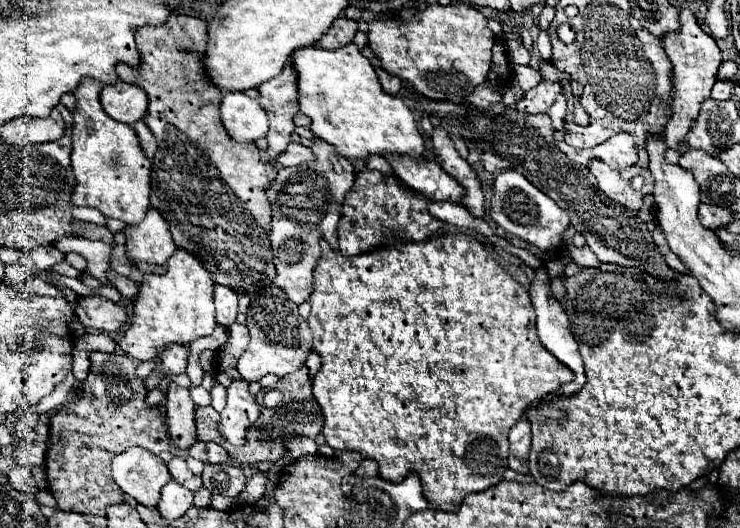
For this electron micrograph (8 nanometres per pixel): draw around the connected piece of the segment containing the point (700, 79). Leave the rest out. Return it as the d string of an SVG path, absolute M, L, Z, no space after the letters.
M680 10L680 28L664 34L662 46L666 56L672 62L672 90L670 90L670 118L664 126L664 138L668 148L674 148L678 140L686 138L690 122L698 116L700 104L710 96L710 90L716 82L716 72L722 62L722 52L716 46L716 40L706 34L692 10Z

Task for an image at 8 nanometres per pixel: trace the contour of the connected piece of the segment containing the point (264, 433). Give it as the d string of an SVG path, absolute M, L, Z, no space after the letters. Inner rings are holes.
M312 352L300 370L296 370L294 374L288 374L288 376L280 378L276 382L276 388L282 392L282 402L276 408L266 408L262 404L264 392L258 394L260 416L254 422L254 436L250 436L250 442L246 442L244 446L236 448L236 460L240 464L256 464L256 462L262 462L262 460L276 462L278 458L284 456L284 452L288 452L284 448L284 442L288 438L296 438L296 436L316 438L322 432L322 428L324 428L324 416L322 416L322 410L320 410L318 402L312 396L312 378L318 372L318 368L320 368L320 358L318 358L318 354ZM258 444L264 444L264 446L258 448Z

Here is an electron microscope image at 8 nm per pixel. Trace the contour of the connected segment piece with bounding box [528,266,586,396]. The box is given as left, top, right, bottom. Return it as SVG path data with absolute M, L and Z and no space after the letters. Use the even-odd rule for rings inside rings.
M544 266L540 268L534 268L534 278L530 282L530 290L528 290L530 298L532 298L532 306L536 310L536 330L538 330L538 338L540 342L544 344L544 348L548 348L562 364L570 366L572 372L576 372L576 378L572 382L568 382L566 386L562 386L556 394L560 396L570 396L570 394L576 394L584 382L586 382L586 376L584 376L584 362L578 354L578 346L576 346L576 340L570 332L570 324L568 324L568 314L566 310L562 308L562 304L552 296L552 290L550 290L550 276L548 276L548 270Z

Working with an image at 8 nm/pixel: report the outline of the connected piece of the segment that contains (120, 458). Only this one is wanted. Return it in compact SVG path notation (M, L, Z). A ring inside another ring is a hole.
M132 446L114 456L112 476L122 492L144 506L156 506L160 502L162 486L170 480L164 460L140 446Z

